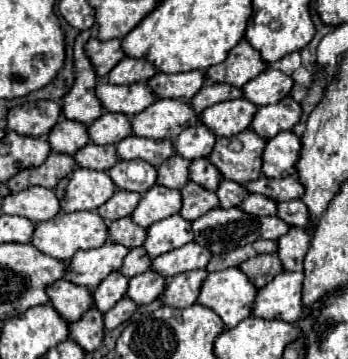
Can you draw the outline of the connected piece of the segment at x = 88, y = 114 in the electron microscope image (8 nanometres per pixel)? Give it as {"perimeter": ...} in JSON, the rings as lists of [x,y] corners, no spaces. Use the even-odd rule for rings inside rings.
{"perimeter":[[[81,31],[81,33],[75,39],[75,85],[65,95],[63,113],[73,121],[81,121],[89,125],[101,117],[103,107],[95,93],[99,79],[93,71],[93,63],[89,63],[85,55],[85,43],[93,35],[93,31]],[[81,33],[89,33],[89,35],[81,35]]]}

